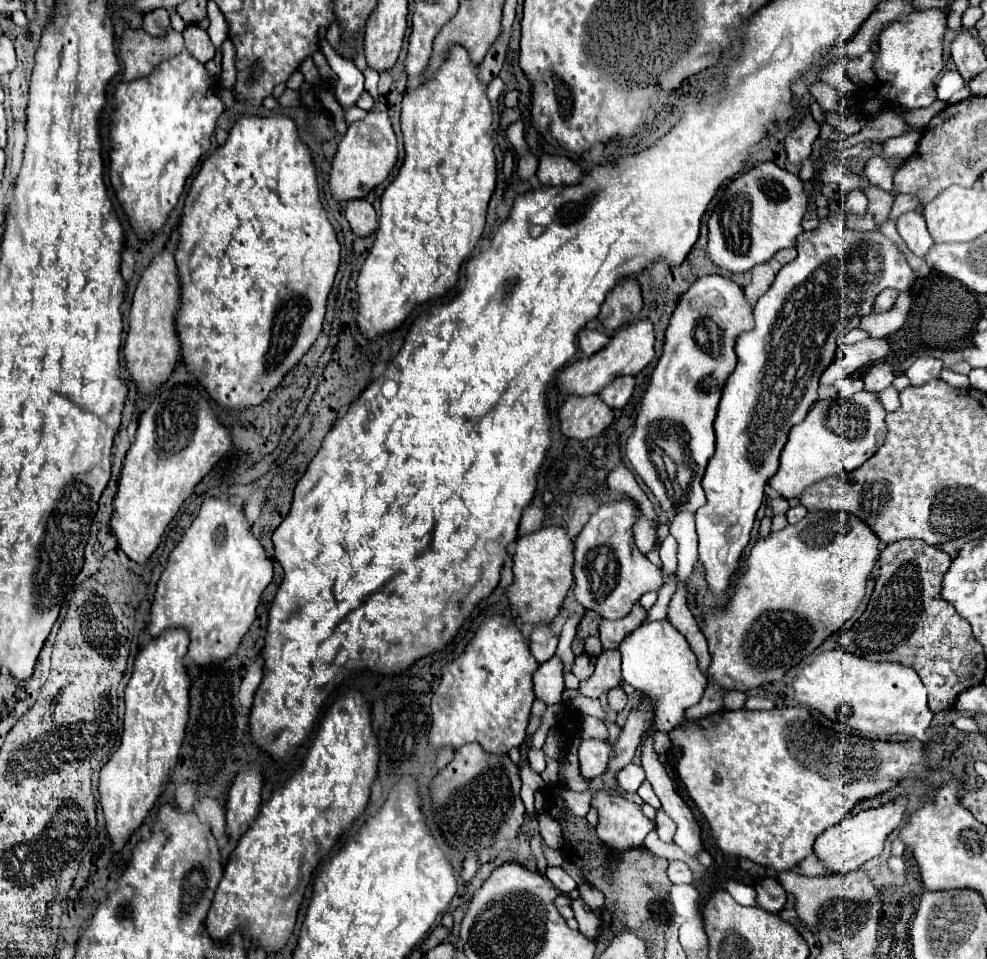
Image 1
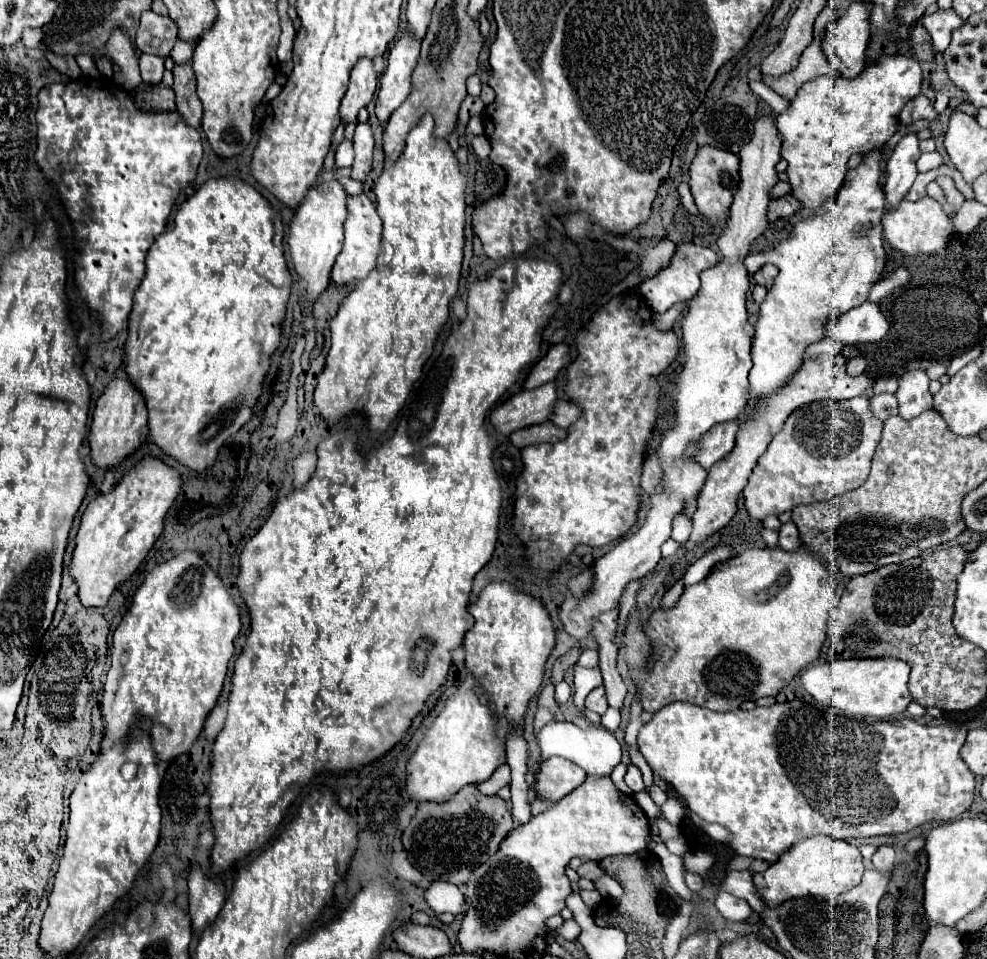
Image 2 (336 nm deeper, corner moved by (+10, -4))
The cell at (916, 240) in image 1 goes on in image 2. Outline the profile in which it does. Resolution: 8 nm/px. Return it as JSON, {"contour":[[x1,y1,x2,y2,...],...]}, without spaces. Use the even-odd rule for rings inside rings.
{"contour":[[917,132,905,134,893,148,893,154,887,160,887,172,885,172,887,206,893,208,905,198,909,186,915,182,915,176,917,176,915,162,919,156,921,156,921,150,919,150]]}

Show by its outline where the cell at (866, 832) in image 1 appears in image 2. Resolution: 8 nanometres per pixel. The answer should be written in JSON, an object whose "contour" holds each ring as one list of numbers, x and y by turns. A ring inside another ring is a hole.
{"contour":[[827,836,805,838,791,850,787,850,775,864,771,864,763,874,755,874,753,882,761,898,769,908,781,902,803,898,803,896,825,896,833,898,855,888,863,878,863,862,859,848,847,842,837,842]]}

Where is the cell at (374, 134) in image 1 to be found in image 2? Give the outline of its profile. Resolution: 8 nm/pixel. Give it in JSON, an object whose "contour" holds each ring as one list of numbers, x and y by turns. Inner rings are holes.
{"contour":[[327,180,309,190,307,200,297,208,289,226,289,254,295,264,295,272,305,280,305,292,315,302,331,282,331,268,343,246,343,222,347,218,347,192,337,180]]}

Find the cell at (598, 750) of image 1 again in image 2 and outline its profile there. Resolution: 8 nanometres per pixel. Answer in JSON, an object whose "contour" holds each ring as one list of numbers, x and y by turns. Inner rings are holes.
{"contour":[[547,758,541,760,539,772,535,774,535,792,545,802,557,802,583,784,587,778,585,770,573,766,573,762,565,758]]}

